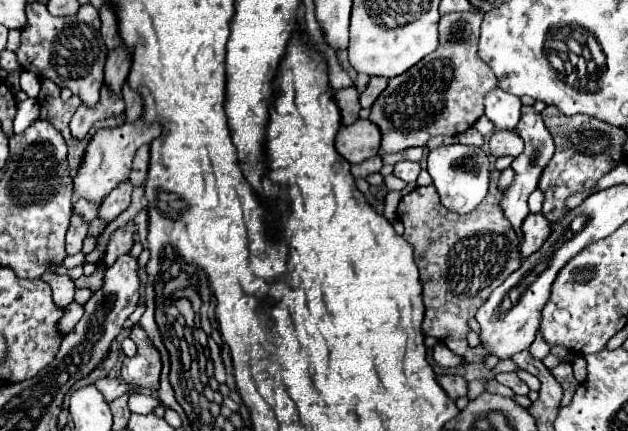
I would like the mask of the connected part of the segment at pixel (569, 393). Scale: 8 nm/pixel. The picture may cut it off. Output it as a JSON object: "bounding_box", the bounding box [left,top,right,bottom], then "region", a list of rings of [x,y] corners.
{"bounding_box":[551,363,579,405],"region":[[[559,363],[551,373],[555,375],[555,379],[557,379],[557,381],[561,383],[561,387],[563,387],[563,401],[561,401],[561,403],[563,403],[563,405],[569,405],[571,399],[573,399],[573,391],[579,387],[579,381],[575,379],[571,365],[569,365],[569,363]]]}

